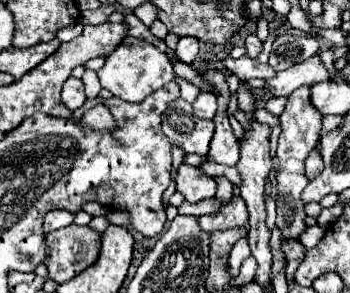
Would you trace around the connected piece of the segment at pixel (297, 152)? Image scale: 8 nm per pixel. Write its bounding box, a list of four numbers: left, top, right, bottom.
[275,86,321,240]

